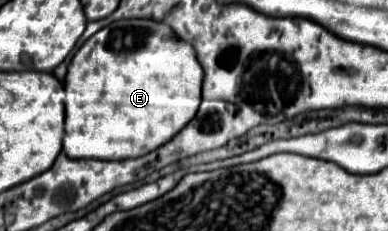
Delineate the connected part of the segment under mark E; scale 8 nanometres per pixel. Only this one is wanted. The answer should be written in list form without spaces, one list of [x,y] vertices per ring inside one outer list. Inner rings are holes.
[[[131,18],[131,20],[119,20],[113,22],[109,26],[105,26],[103,30],[99,30],[97,34],[93,34],[71,58],[69,64],[69,72],[65,76],[65,138],[63,138],[63,152],[69,158],[99,158],[99,160],[125,160],[125,158],[139,158],[143,154],[153,152],[155,148],[159,148],[161,144],[169,142],[179,130],[183,130],[197,114],[199,104],[201,104],[201,84],[203,84],[203,68],[197,62],[195,50],[187,44],[181,42],[173,36],[171,28],[165,26],[163,22],[157,20],[149,20],[149,18]]]

